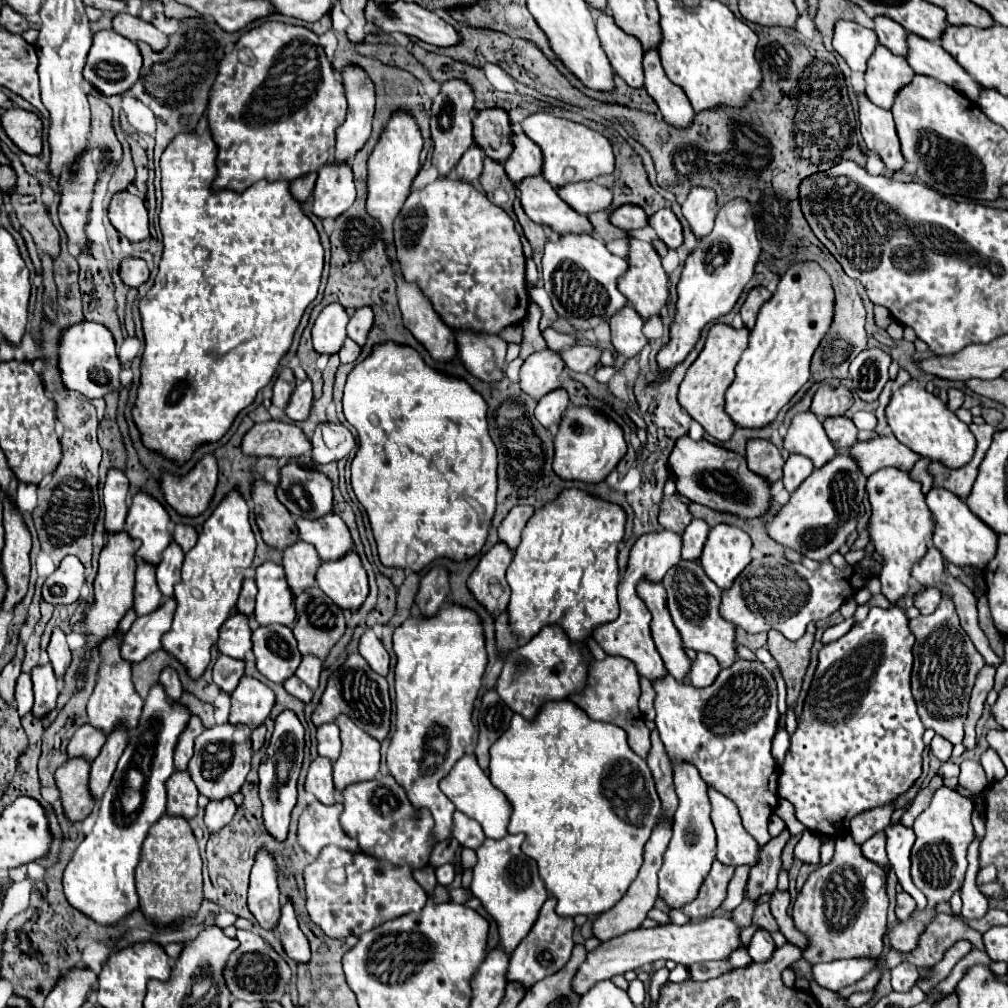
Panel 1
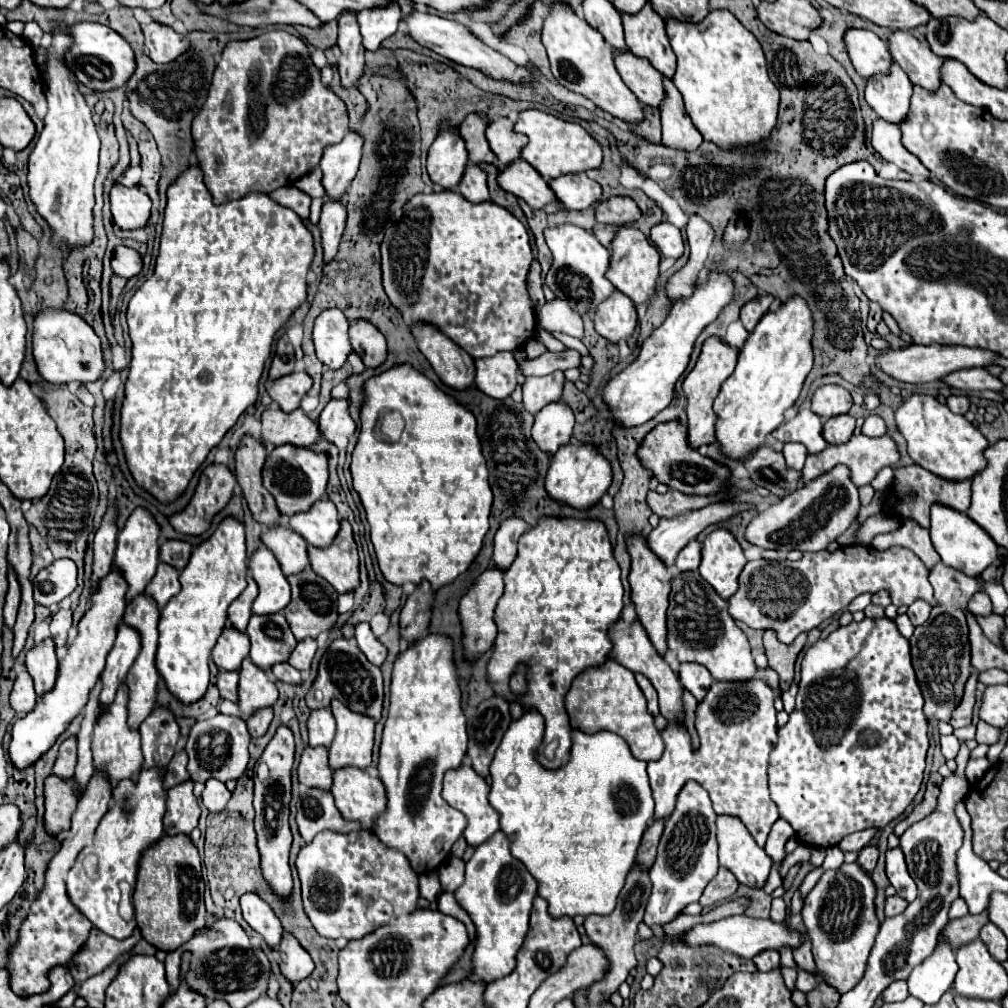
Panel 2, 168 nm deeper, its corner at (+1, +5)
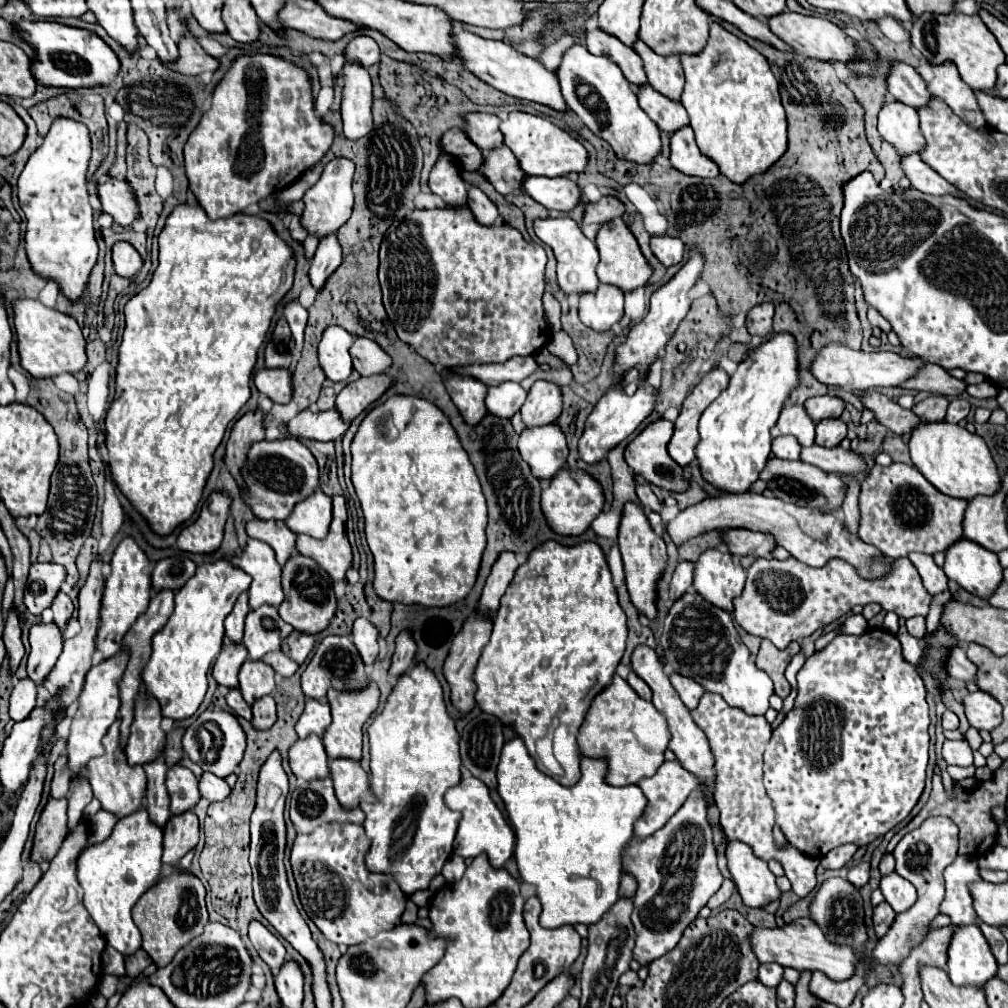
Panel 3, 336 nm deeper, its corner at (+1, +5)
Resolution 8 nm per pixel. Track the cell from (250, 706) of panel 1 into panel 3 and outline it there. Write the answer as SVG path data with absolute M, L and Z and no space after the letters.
M244 661L240 669L240 689L248 705L264 695L270 695L276 689L274 669L262 661Z

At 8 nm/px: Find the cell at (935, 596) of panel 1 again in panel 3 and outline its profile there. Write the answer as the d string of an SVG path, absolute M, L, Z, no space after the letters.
M920 615L910 617L910 619L906 619L906 627L908 627L910 635L922 639L924 633L926 633L926 617L920 617Z

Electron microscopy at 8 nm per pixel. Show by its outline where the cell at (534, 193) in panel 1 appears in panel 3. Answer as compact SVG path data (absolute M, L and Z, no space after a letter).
M498 147L486 153L482 173L488 177L488 181L498 193L522 193L522 183L526 175L522 175L522 167L518 165L518 159L514 157L514 153L510 153L508 147Z

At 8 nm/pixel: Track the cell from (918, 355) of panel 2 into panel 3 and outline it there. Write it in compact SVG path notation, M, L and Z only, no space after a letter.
M834 343L834 345L828 345L826 349L822 349L822 353L814 359L812 373L818 381L822 381L826 385L848 387L852 391L862 391L862 389L872 389L872 387L902 385L908 379L912 379L924 365L926 365L926 361L918 355L902 357L898 353L892 353L892 351L864 353L864 351L854 351L854 349L848 349L844 345Z

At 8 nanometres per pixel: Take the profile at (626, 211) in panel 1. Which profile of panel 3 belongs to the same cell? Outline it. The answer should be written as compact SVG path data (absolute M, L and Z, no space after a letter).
M602 197L598 203L588 203L584 213L584 223L608 223L616 217L622 217L626 211L624 203L616 197Z

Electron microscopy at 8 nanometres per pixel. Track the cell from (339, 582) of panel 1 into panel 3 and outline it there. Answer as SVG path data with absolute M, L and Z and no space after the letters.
M336 495L332 497L334 501L334 519L330 525L330 533L326 539L314 539L306 535L298 535L296 549L314 559L322 569L334 579L334 581L344 581L346 571L352 567L352 549L350 541L346 537L344 525L346 525L346 503L344 497Z

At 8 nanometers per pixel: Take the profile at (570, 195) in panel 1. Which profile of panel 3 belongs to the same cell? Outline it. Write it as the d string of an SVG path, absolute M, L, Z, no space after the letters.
M526 177L524 193L546 209L572 211L580 203L580 187L568 177Z

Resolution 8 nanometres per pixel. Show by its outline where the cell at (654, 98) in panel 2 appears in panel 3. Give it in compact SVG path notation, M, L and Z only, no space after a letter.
M650 83L638 85L638 87L634 87L634 91L636 91L640 107L650 115L650 119L654 119L654 123L662 131L672 133L674 129L688 125L688 115L680 101L672 101L670 97L652 89Z

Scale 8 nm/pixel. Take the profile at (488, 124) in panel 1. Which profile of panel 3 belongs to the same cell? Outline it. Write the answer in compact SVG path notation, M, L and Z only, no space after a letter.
M450 129L442 137L442 149L466 171L478 171L484 165L484 153L470 141L464 129Z

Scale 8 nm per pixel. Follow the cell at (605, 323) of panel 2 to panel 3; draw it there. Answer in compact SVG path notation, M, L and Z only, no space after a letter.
M600 285L596 293L580 295L578 309L586 327L606 333L624 317L624 293L614 285Z

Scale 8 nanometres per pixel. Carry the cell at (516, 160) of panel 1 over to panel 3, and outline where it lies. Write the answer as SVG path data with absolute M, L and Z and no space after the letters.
M470 113L466 115L466 133L468 137L482 149L482 151L492 151L496 147L504 145L504 137L498 129L500 117L490 115L490 113Z

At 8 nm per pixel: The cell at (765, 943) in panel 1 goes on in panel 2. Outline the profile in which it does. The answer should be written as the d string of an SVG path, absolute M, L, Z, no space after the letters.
M764 951L758 957L754 957L754 963L758 971L772 971L780 967L780 955L776 951Z

